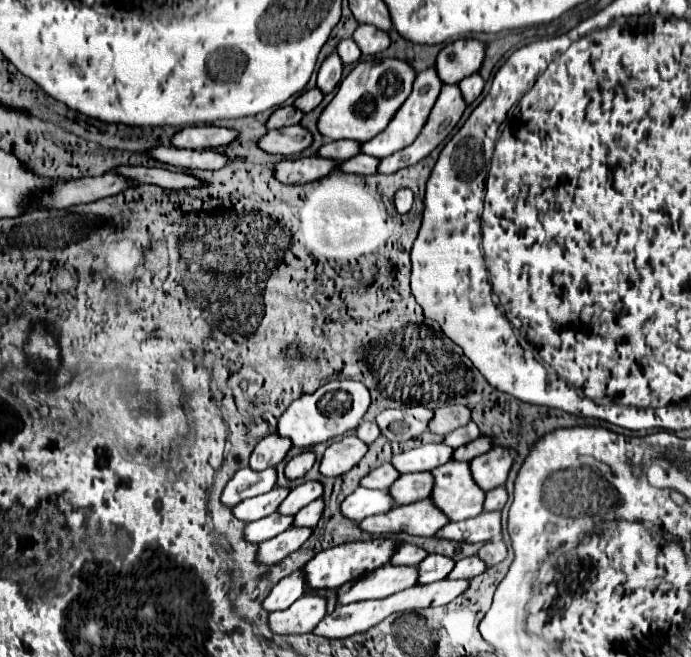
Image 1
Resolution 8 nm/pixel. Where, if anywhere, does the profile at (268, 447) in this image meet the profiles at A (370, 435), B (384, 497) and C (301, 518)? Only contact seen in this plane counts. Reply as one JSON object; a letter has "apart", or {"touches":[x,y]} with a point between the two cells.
{"A":"apart","B":"apart","C":"apart"}

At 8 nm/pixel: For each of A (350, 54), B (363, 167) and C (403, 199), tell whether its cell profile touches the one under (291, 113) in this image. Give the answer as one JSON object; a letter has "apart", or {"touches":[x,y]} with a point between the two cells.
{"A":"apart","B":"apart","C":"apart"}

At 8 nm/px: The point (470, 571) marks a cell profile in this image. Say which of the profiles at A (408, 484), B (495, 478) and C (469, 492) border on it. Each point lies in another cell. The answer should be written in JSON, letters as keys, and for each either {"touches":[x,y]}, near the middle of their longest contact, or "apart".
{"A":"apart","B":"apart","C":"apart"}

